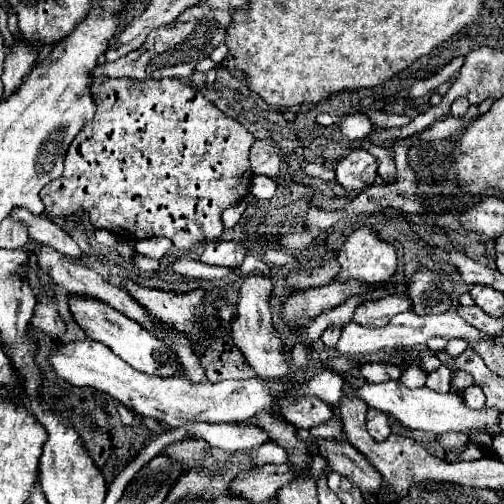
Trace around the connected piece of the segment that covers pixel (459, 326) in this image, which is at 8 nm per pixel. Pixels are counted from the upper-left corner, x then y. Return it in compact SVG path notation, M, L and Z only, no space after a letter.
M406 311L406 313L398 313L394 315L386 327L380 327L380 329L368 329L368 327L360 327L356 323L348 323L338 339L338 345L334 347L334 351L338 351L340 355L344 357L350 357L350 355L368 355L368 353L376 353L380 349L396 349L396 347L410 347L410 345L426 345L428 339L432 337L442 337L442 331L444 331L444 337L446 339L464 339L466 343L476 343L476 341L484 341L488 339L486 333L482 333L480 329L468 325L456 311L450 311L450 313L442 313L442 315L426 315L426 317L420 317L420 315L414 315L412 311Z

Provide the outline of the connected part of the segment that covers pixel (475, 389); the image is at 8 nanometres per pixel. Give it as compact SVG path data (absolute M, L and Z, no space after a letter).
M470 385L464 389L464 401L472 407L472 409L482 409L482 405L486 405L484 401L484 391L478 385Z

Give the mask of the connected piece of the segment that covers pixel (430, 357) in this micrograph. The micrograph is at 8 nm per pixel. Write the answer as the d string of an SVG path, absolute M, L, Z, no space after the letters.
M424 351L424 353L420 353L420 365L422 365L422 371L426 375L430 375L440 367L440 359L432 351Z

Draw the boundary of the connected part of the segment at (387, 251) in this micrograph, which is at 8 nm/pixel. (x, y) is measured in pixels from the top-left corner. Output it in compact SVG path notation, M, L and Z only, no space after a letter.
M362 227L346 239L342 249L338 251L338 263L342 269L340 269L340 277L336 277L336 281L340 281L340 283L358 281L358 283L366 285L368 289L376 289L380 283L386 283L396 273L398 257L396 257L396 249L390 243L380 241L376 233L372 233L368 227Z

